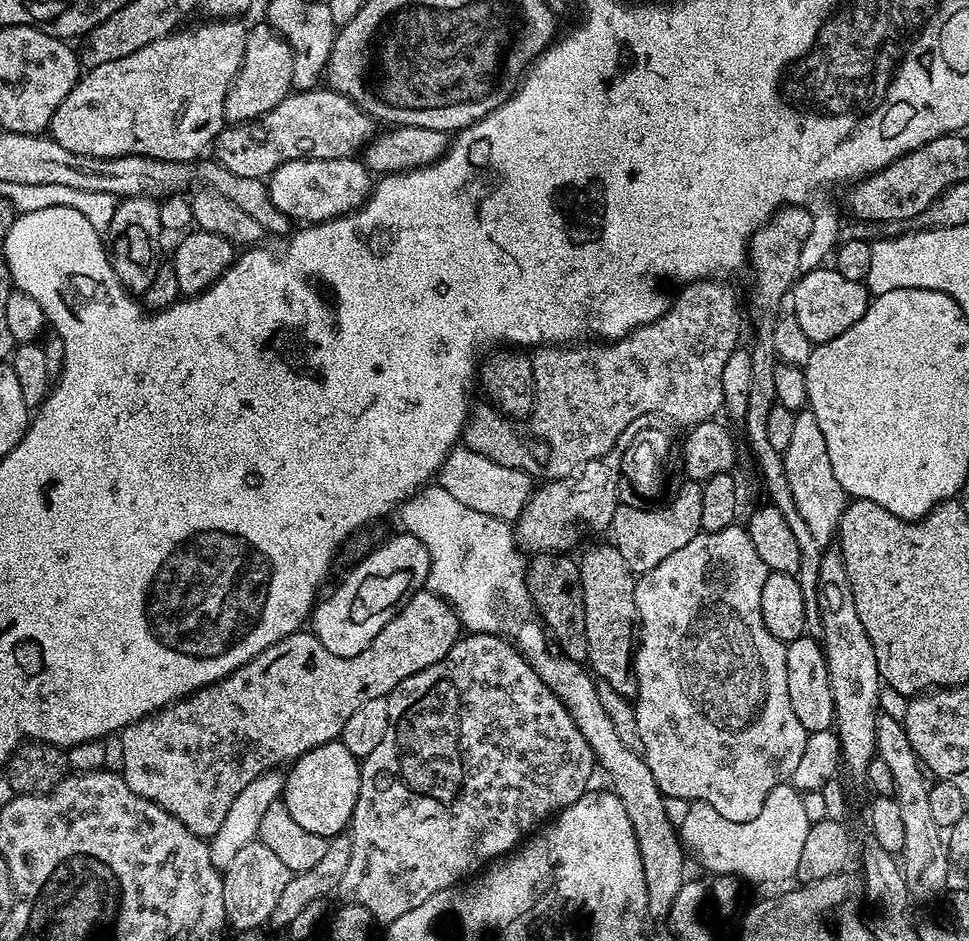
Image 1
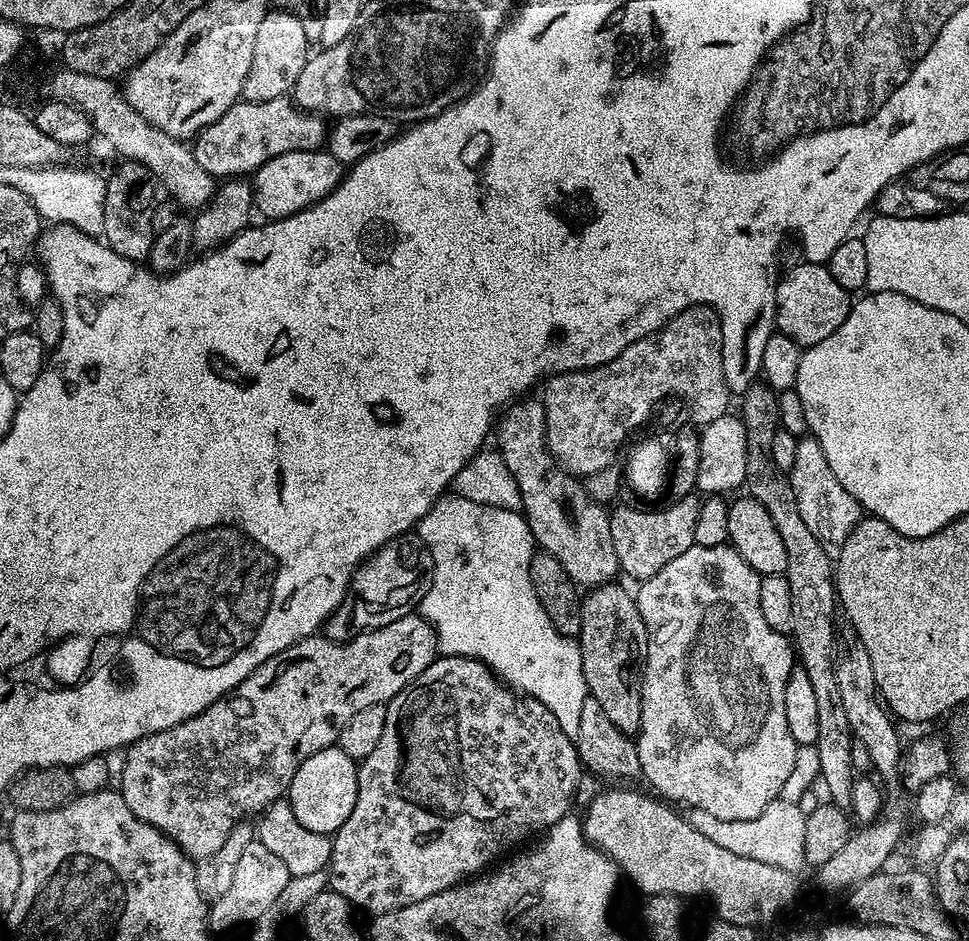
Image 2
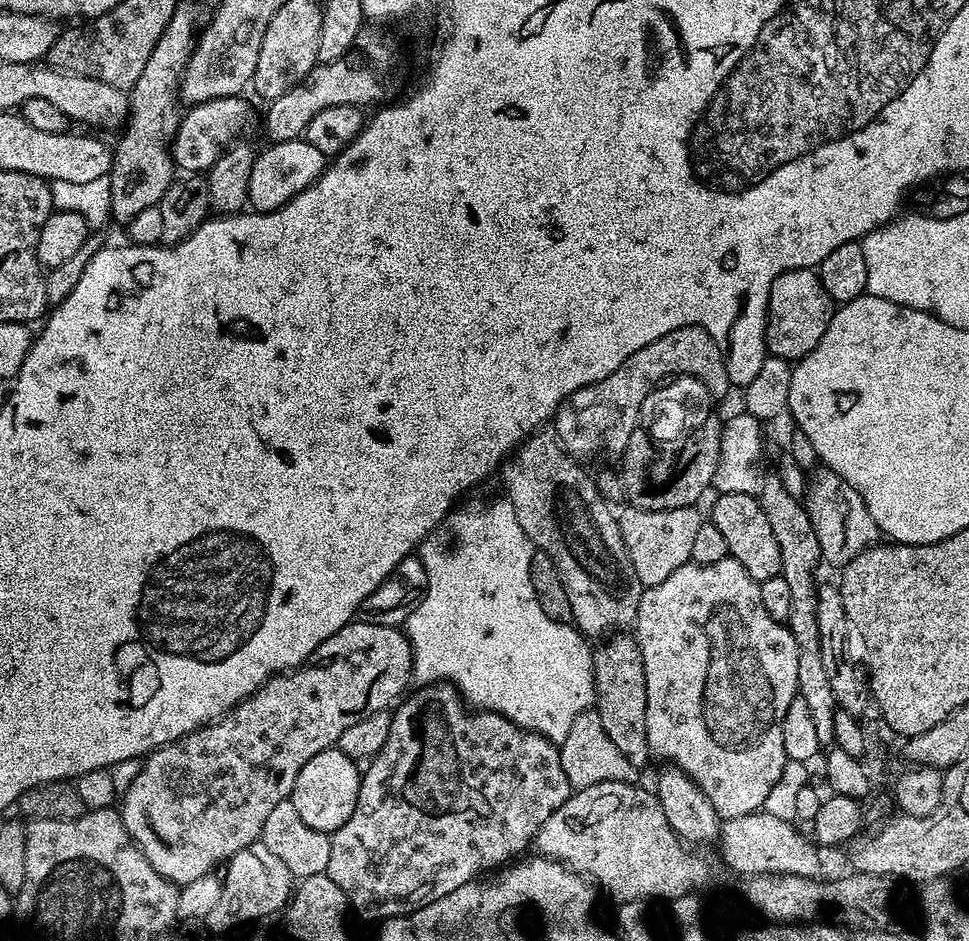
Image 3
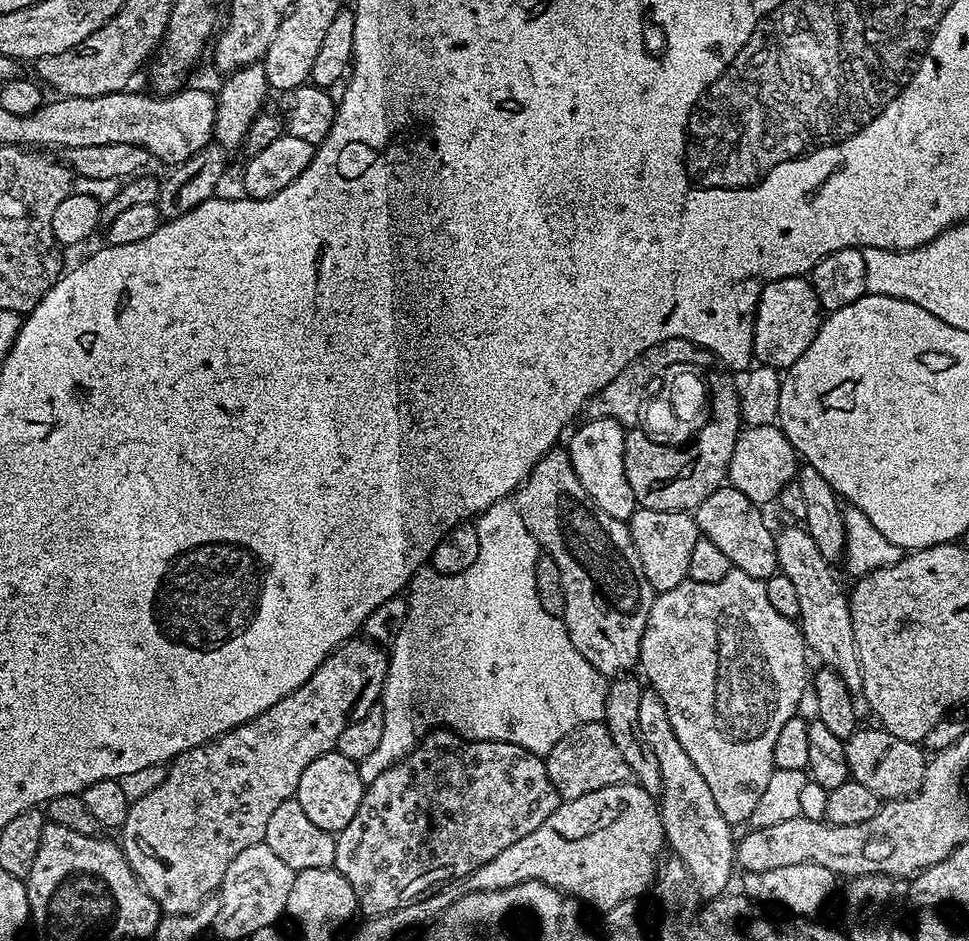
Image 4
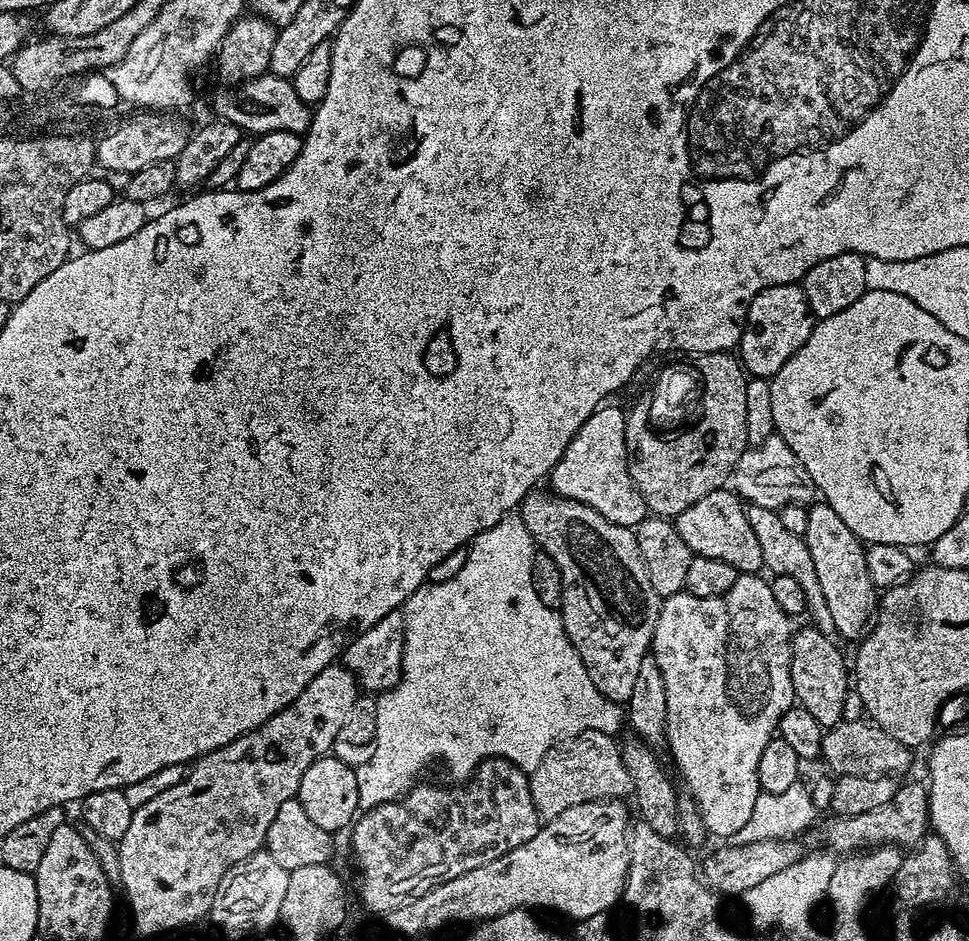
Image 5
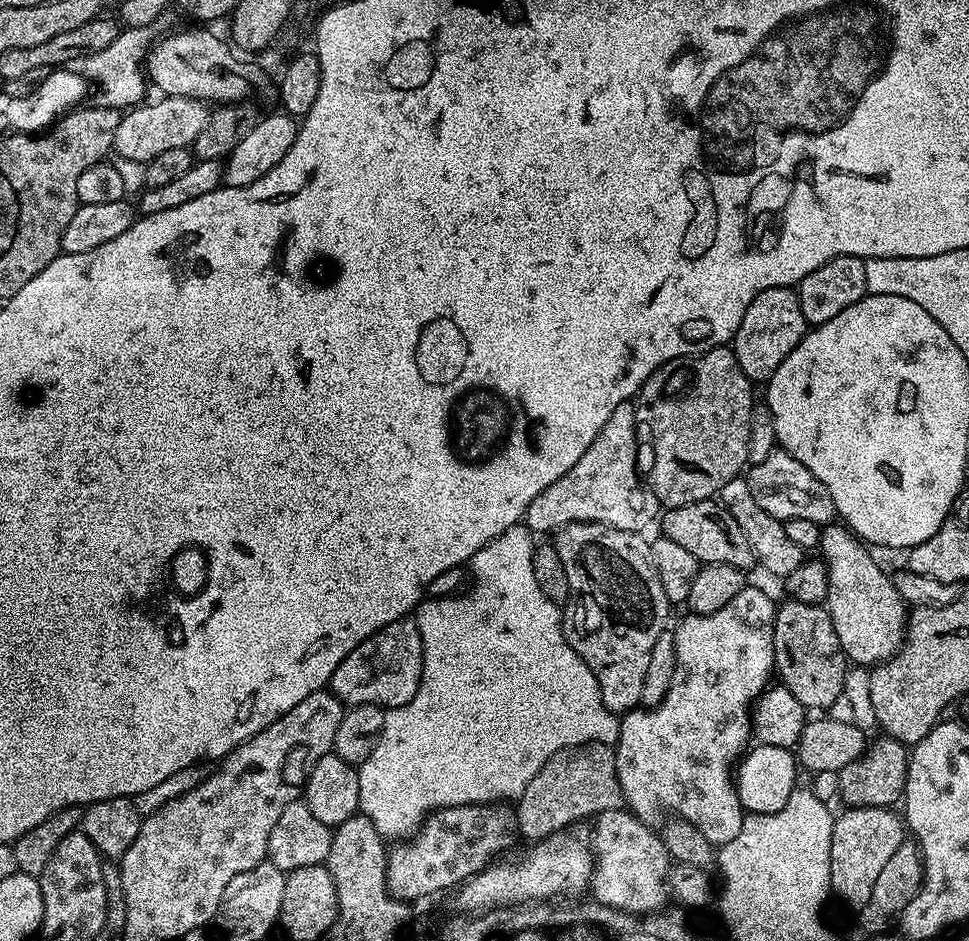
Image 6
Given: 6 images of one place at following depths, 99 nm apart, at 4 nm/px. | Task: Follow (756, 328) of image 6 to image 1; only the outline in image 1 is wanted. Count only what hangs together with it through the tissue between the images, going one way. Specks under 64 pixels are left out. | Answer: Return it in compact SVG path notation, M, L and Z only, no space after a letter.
M812 266L796 280L791 287L790 302L792 300L791 315L796 317L798 326L806 338L812 340L813 345L830 342L830 338L838 338L838 334L850 330L862 314L866 314L870 303L870 293L861 282L850 282L850 278L842 278L835 267Z

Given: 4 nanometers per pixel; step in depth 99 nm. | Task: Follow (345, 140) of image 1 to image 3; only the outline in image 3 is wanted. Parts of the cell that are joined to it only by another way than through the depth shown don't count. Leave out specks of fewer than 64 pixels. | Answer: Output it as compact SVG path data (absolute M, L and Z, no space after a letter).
M227 96L189 107L180 119L172 140L173 163L188 174L204 174L229 144L246 129L252 118L252 106L244 96Z

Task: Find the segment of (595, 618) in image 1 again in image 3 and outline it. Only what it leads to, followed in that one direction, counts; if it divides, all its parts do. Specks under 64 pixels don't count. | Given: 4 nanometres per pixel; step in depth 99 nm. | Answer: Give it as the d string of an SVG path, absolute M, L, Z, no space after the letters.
M616 634L601 644L604 645L595 649L592 658L596 687L594 710L602 718L602 727L606 729L610 742L614 742L614 746L618 746L618 750L622 750L622 754L626 754L626 758L630 758L630 762L640 770L650 760L646 738L646 670L642 650L632 634Z

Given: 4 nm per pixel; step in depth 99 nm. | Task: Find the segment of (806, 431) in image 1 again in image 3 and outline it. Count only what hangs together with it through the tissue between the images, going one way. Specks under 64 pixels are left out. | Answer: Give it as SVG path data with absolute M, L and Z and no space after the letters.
M820 466L807 479L808 491L804 493L803 505L813 523L823 563L833 564L836 570L842 570L855 556L862 554L862 550L877 543L876 523L862 494L858 494L850 482L834 474L834 470Z

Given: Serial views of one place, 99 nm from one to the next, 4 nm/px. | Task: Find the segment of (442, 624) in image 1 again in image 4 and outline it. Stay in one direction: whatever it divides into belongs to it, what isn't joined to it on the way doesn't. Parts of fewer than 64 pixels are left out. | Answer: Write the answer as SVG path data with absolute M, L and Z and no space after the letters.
M367 638L347 640L324 659L306 683L286 694L282 702L274 702L270 710L258 714L258 718L248 724L202 746L187 748L167 765L168 773L159 786L150 790L146 798L129 803L122 829L124 857L140 887L154 898L161 913L173 916L198 910L201 902L219 889L222 878L226 878L226 866L230 866L242 850L264 842L266 822L270 822L282 802L295 797L302 770L306 770L314 758L333 751L338 734L342 734L350 722L366 718L368 711L377 707L387 673L388 658L381 645Z

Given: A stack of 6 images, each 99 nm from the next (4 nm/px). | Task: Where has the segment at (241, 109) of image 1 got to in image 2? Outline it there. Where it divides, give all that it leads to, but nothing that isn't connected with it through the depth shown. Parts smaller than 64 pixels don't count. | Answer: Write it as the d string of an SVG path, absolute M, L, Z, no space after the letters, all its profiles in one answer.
M270 10L262 18L260 32L254 34L254 58L250 58L250 74L246 74L243 99L250 103L269 102L279 96L288 96L302 74L310 55L310 33L293 12Z

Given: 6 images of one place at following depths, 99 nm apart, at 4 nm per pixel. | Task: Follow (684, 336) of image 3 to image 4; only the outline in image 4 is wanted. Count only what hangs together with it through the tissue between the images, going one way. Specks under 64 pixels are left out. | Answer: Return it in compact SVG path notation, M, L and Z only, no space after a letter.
M666 338L666 342L658 342L654 346L650 346L650 350L646 350L641 356L634 358L634 362L630 362L626 366L626 370L622 370L622 374L618 374L614 378L614 382L602 386L602 390L598 390L598 394L594 394L588 401L587 415L594 420L614 418L625 426L639 425L642 420L642 409L650 392L648 387L651 386L655 376L663 377L669 369L677 366L691 366L693 369L703 370L702 368L710 362L713 363L713 360L714 357L707 348L700 348L694 342L686 342L686 338Z

